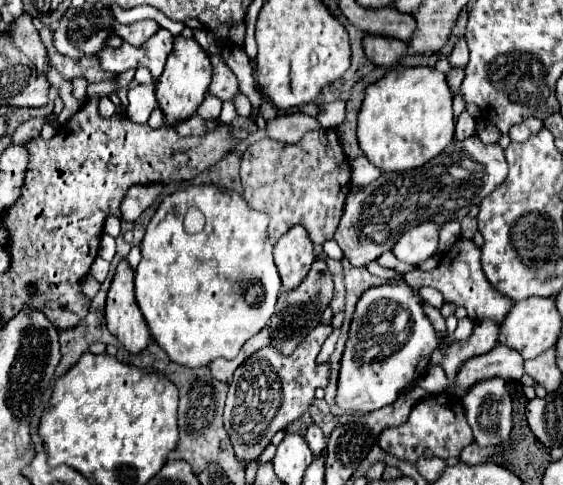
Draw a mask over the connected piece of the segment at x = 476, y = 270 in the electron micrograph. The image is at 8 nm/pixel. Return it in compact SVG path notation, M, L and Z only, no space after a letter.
M459 238L451 250L439 260L439 266L431 272L421 272L419 268L411 270L405 274L407 284L411 284L413 288L421 288L421 286L431 286L437 288L445 302L453 302L457 306L465 306L467 308L467 316L473 322L481 322L481 320L491 320L501 324L505 320L505 316L509 314L513 300L509 300L507 296L503 296L501 292L493 290L493 286L489 286L483 268L481 268L481 248L473 242L473 240L465 240Z

